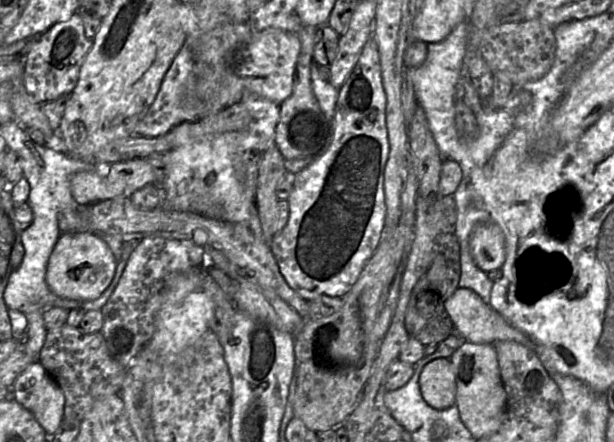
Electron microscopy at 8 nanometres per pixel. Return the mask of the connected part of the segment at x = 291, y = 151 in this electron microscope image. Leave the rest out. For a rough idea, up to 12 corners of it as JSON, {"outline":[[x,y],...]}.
{"outline":[[302,24],[291,95],[275,144],[286,160],[317,157],[328,122],[310,68],[318,27]]}

